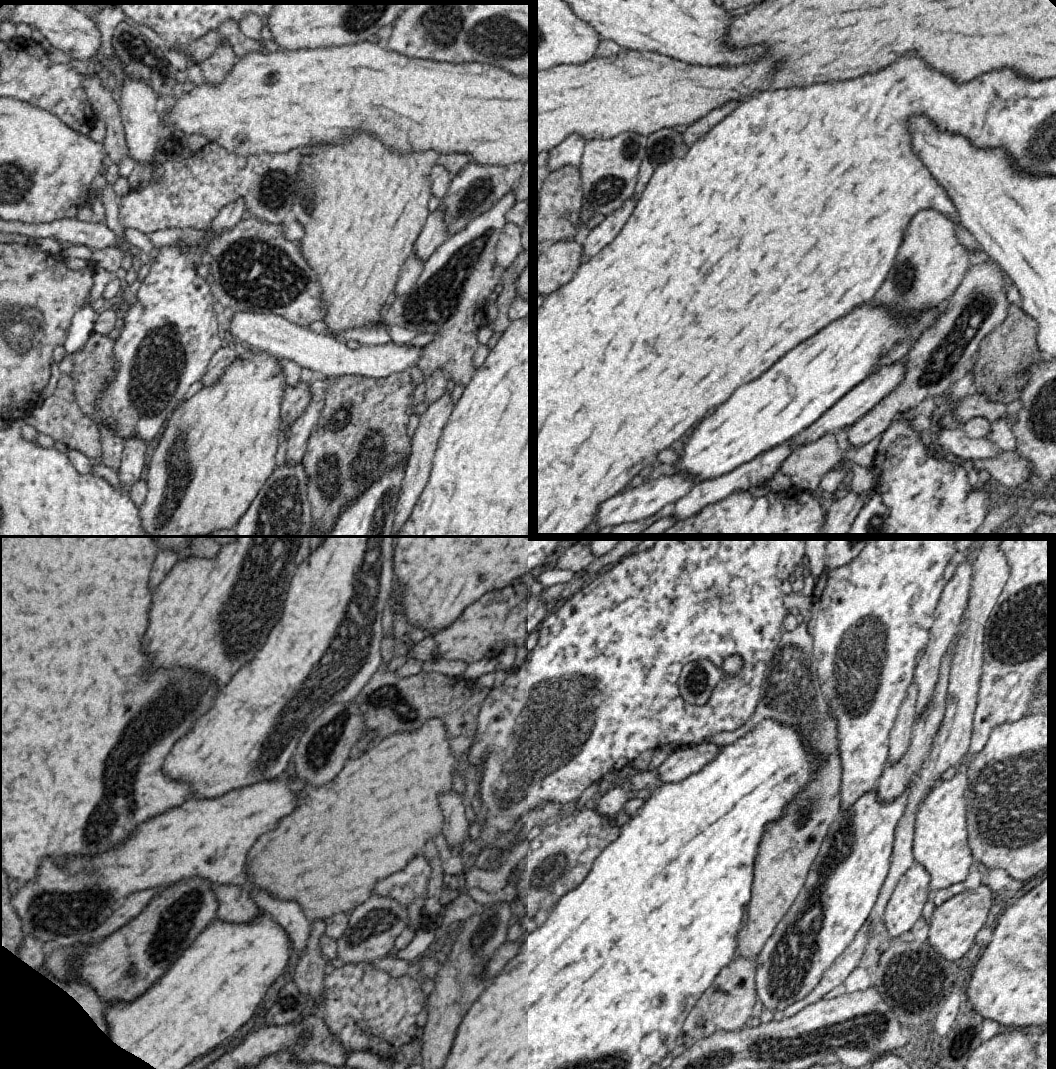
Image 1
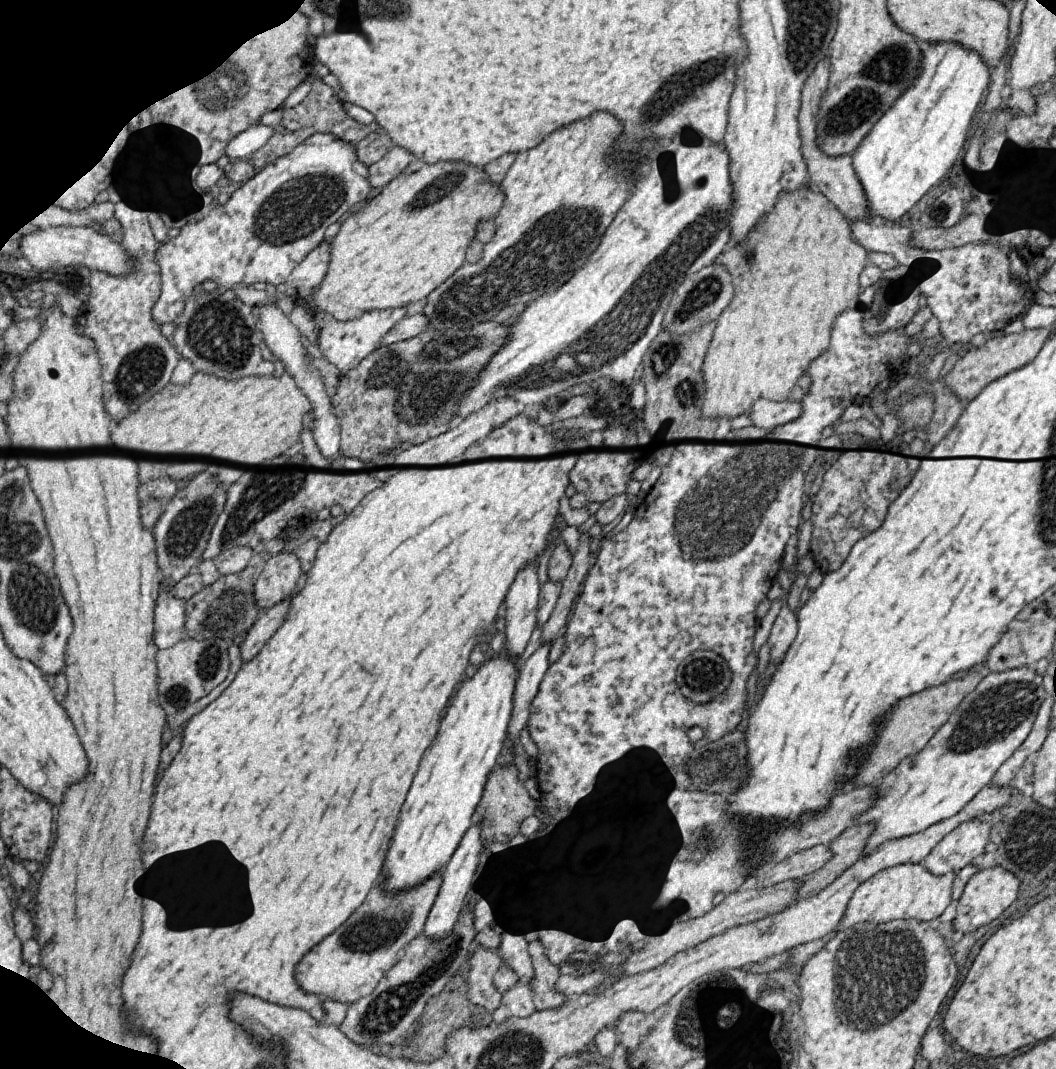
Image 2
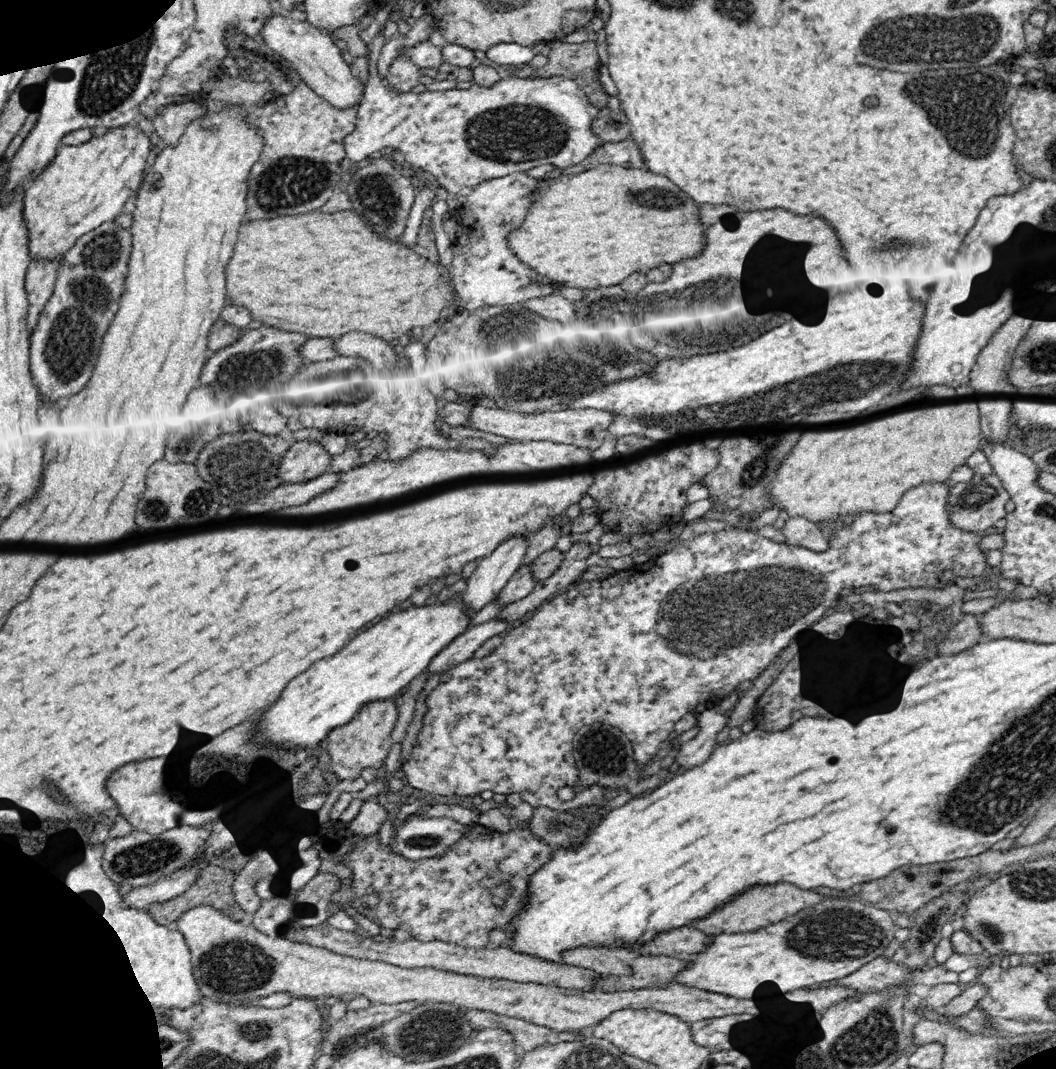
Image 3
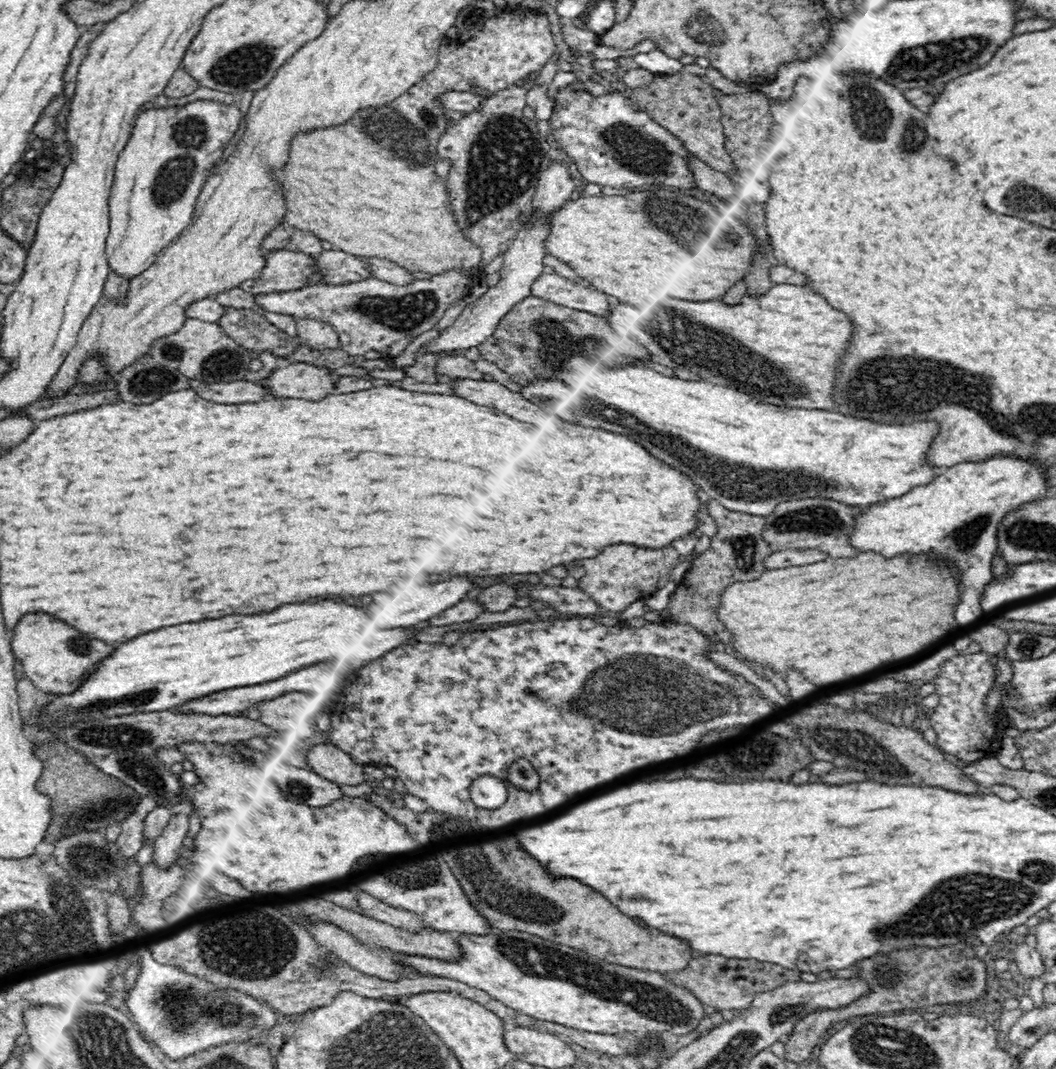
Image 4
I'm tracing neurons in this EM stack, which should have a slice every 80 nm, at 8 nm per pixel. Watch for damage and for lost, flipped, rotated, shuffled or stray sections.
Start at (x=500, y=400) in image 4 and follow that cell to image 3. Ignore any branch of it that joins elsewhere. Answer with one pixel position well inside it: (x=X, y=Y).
(x=585, y=428)

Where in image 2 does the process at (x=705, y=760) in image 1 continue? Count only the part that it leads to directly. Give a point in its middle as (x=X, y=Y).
(x=786, y=629)

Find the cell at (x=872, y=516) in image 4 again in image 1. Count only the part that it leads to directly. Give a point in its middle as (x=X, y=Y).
(x=212, y=838)

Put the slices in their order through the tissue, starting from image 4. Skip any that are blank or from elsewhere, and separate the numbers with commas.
4, 1, 2, 3

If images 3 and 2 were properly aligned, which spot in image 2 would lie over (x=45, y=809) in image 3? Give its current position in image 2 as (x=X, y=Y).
(x=268, y=1032)

